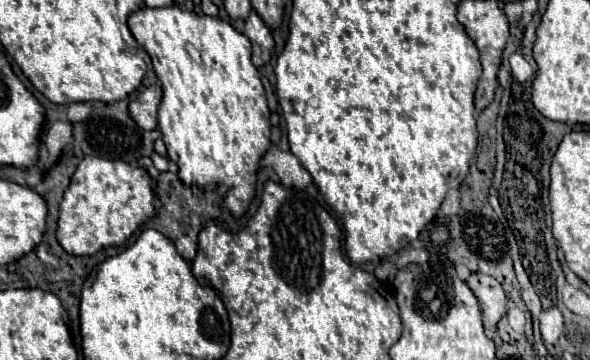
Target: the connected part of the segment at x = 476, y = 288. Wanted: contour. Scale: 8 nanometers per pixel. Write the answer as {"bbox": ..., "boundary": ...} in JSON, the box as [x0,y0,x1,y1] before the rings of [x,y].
{"bbox":[467,273,507,333],"boundary":[[[473,273],[467,279],[469,289],[475,293],[475,297],[481,303],[483,309],[483,327],[489,333],[495,331],[495,325],[501,321],[501,317],[507,311],[507,295],[501,287],[501,283],[489,275]]]}

